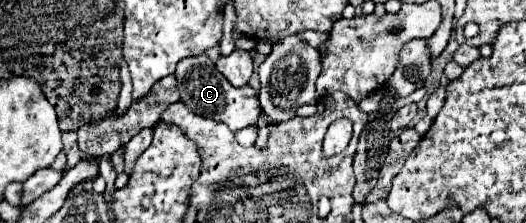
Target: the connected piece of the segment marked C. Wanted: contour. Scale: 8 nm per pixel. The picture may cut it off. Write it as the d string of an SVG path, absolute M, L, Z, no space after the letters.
M191 56L179 62L175 76L179 78L179 94L181 102L195 114L211 118L215 122L227 124L233 132L247 128L247 126L257 126L257 120L261 116L261 106L257 92L251 86L243 88L233 88L223 74L215 68L215 64L207 56Z

